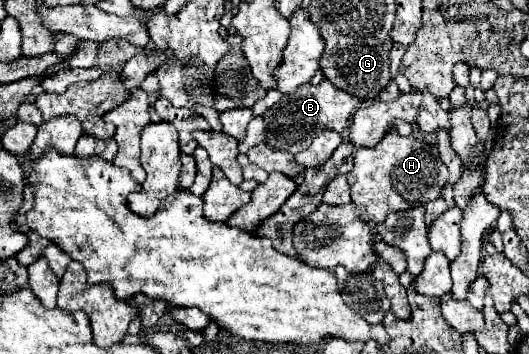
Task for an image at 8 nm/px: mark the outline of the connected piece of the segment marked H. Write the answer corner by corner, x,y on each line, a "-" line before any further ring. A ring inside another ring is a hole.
388,131
376,147
356,149
348,183
352,187
352,203
358,207
360,217
366,223
382,223
388,213
424,207
428,201
438,199
448,183
448,169
440,161
436,147

